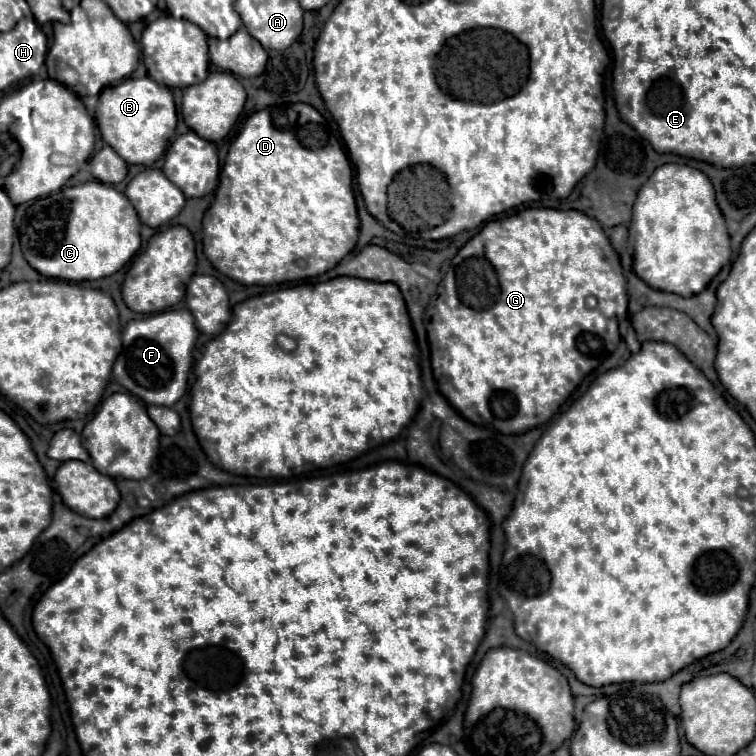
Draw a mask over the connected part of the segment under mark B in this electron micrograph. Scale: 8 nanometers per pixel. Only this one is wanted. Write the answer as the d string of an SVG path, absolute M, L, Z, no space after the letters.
M142 77L142 79L124 79L116 85L106 87L99 95L98 107L96 107L96 123L98 129L102 133L102 139L114 147L114 151L130 165L152 165L156 159L162 157L162 153L166 151L170 139L174 137L174 131L177 126L177 113L174 103L174 97L170 93L168 87L158 85L154 79L150 77Z

